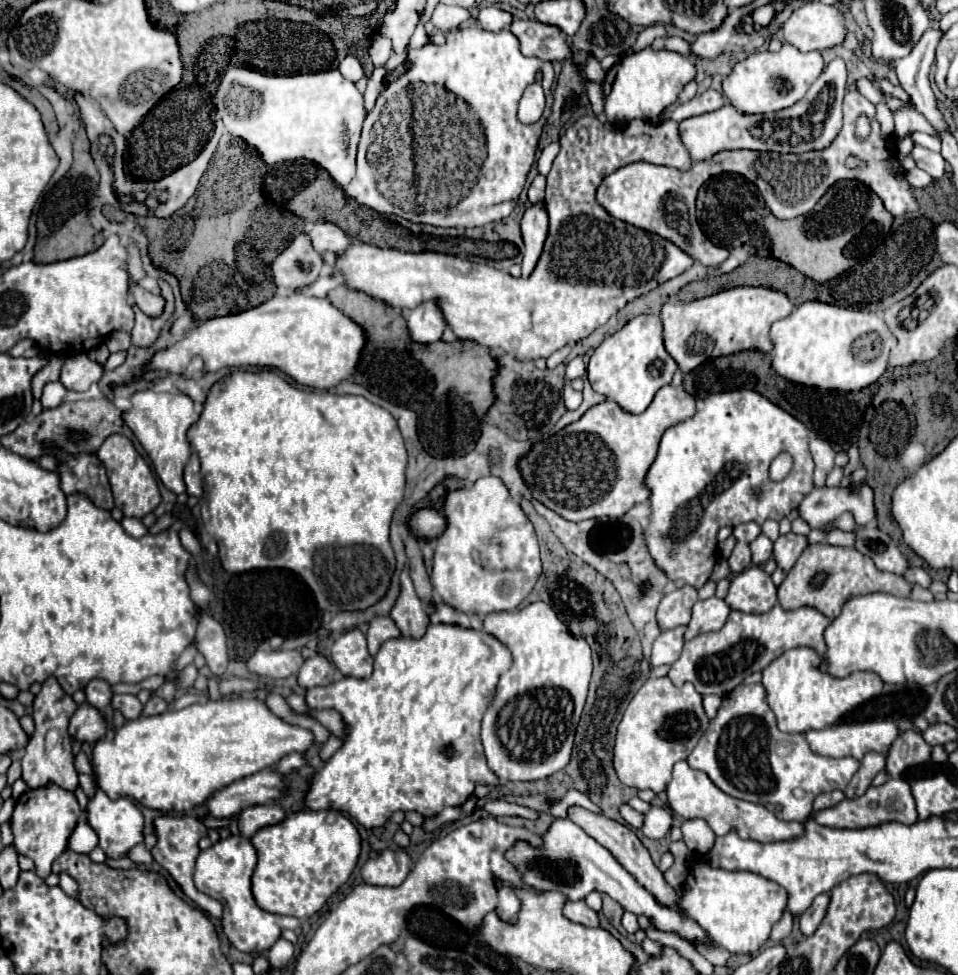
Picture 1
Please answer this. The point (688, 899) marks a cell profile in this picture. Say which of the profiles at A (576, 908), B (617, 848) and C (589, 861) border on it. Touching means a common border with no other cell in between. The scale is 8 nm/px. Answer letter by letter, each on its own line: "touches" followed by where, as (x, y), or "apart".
A: apart
B: touches (678, 897)
C: touches (696, 923)

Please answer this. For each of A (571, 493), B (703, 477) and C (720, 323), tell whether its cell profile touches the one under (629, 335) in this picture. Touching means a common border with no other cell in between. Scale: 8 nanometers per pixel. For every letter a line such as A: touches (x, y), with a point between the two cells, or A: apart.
A: touches (630, 411)
B: apart
C: touches (664, 344)

